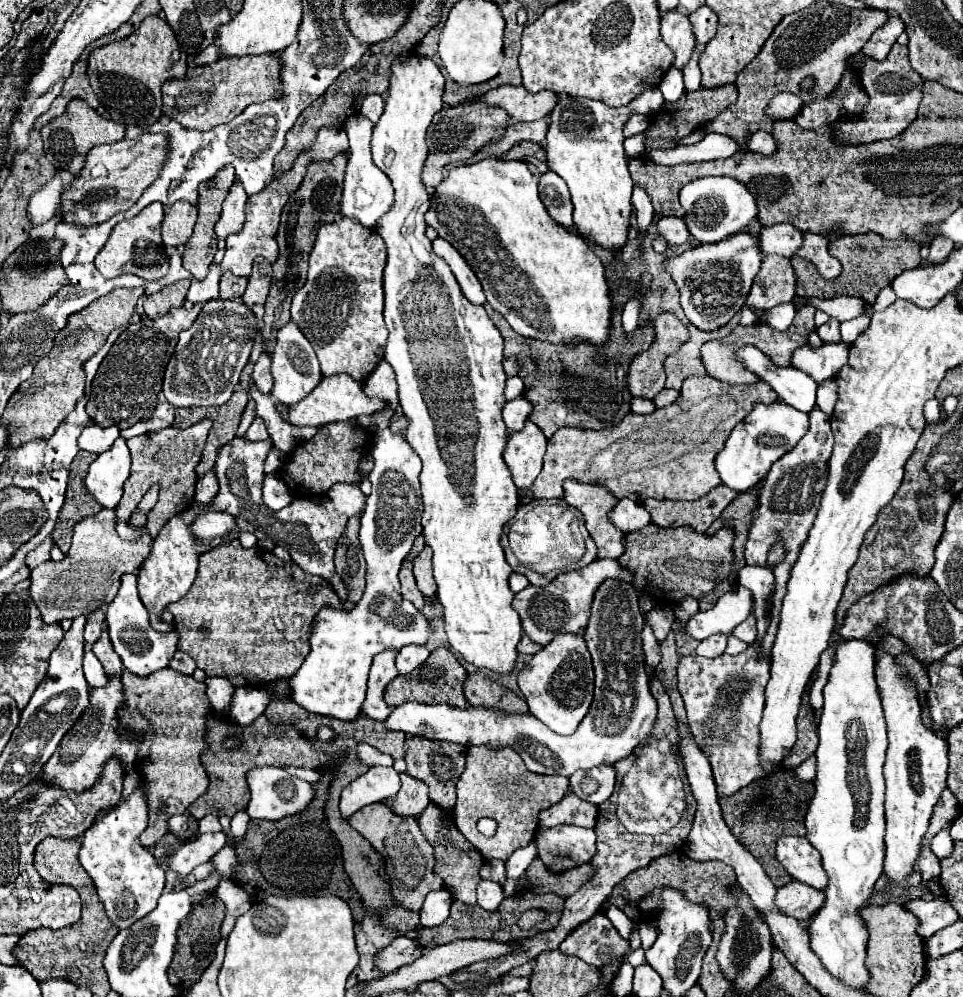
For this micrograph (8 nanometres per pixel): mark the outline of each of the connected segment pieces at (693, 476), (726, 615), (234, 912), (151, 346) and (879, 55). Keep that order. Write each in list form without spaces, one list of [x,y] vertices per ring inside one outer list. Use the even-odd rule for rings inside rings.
[[[709,375],[705,377],[687,377],[681,389],[677,403],[671,403],[665,409],[655,409],[649,415],[635,415],[629,413],[625,419],[615,425],[613,429],[577,429],[577,427],[561,427],[549,441],[547,441],[547,455],[543,461],[543,471],[539,479],[533,483],[531,493],[533,501],[541,499],[563,499],[565,489],[563,481],[575,479],[581,483],[591,483],[605,487],[615,495],[615,499],[635,499],[643,501],[647,497],[653,499],[699,499],[707,495],[713,487],[721,483],[713,459],[717,451],[723,447],[729,431],[741,421],[753,407],[753,403],[773,403],[777,401],[777,393],[767,383],[751,383],[751,385],[729,385]]]
[[[739,585],[739,589],[731,589],[729,593],[725,593],[713,609],[693,615],[685,625],[681,625],[681,631],[697,641],[703,641],[715,633],[729,635],[735,625],[743,623],[749,617],[751,609],[753,593]]]
[[[221,883],[221,887],[217,887],[215,895],[225,903],[225,909],[227,909],[225,921],[221,925],[221,937],[227,939],[227,935],[231,933],[231,929],[235,925],[235,919],[249,911],[251,899],[249,899],[249,895],[241,887],[237,887],[233,883]]]
[[[201,303],[191,305],[189,309],[187,307],[171,309],[163,317],[157,319],[145,317],[137,323],[131,323],[119,335],[107,357],[101,361],[99,371],[93,379],[91,395],[85,407],[93,423],[97,423],[99,427],[117,425],[119,429],[127,429],[133,423],[137,423],[147,413],[147,409],[155,405],[157,395],[161,391],[163,371],[169,361],[169,353],[175,349],[179,333],[193,325],[199,311],[201,311]],[[121,351],[125,353],[123,359],[121,359]]]
[[[893,17],[889,19],[883,27],[879,27],[871,39],[865,43],[865,47],[861,49],[863,55],[875,59],[875,61],[883,61],[887,57],[887,53],[891,51],[893,43],[897,41],[897,37],[905,31],[905,25],[899,17]]]

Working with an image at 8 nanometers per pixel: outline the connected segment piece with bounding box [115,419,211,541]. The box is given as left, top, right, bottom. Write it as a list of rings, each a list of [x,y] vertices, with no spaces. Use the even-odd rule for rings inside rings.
[[[203,419],[201,423],[195,423],[193,427],[187,427],[187,429],[167,427],[167,429],[161,429],[161,431],[149,431],[149,433],[127,439],[127,445],[129,445],[129,451],[131,451],[131,475],[127,477],[127,481],[123,485],[123,497],[121,497],[119,505],[115,507],[117,533],[123,541],[135,541],[135,539],[141,537],[141,531],[137,527],[129,525],[129,519],[137,511],[139,501],[143,499],[143,495],[147,493],[147,489],[151,485],[161,487],[155,507],[147,513],[145,531],[149,533],[151,539],[161,531],[161,527],[165,527],[165,523],[173,515],[177,515],[179,511],[189,507],[189,503],[193,501],[195,481],[197,481],[195,467],[201,459],[201,451],[205,447],[209,427],[211,427],[209,419]]]

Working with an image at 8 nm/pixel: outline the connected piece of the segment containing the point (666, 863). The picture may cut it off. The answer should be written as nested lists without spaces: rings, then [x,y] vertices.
[[[675,851],[671,855],[661,855],[649,863],[649,867],[641,867],[633,873],[629,873],[623,883],[619,883],[613,889],[613,895],[607,899],[609,903],[617,905],[629,919],[643,921],[649,917],[649,913],[661,903],[661,887],[677,887],[679,891],[685,891],[689,899],[695,903],[709,903],[711,909],[711,919],[723,919],[725,913],[731,907],[737,907],[737,895],[735,895],[735,885],[737,885],[737,875],[733,867],[721,863],[721,861],[693,861],[687,859],[685,853]]]

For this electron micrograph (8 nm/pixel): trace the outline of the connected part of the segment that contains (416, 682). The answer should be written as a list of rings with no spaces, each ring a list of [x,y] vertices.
[[[445,647],[435,649],[427,661],[417,667],[417,671],[409,673],[409,675],[397,675],[397,679],[393,679],[387,689],[385,689],[385,703],[389,707],[397,707],[401,703],[407,701],[419,701],[419,703],[427,703],[427,705],[437,705],[437,703],[447,703],[451,707],[459,707],[465,709],[469,703],[465,699],[463,693],[463,685],[465,685],[465,677],[467,671],[465,667],[453,657],[453,653]]]

